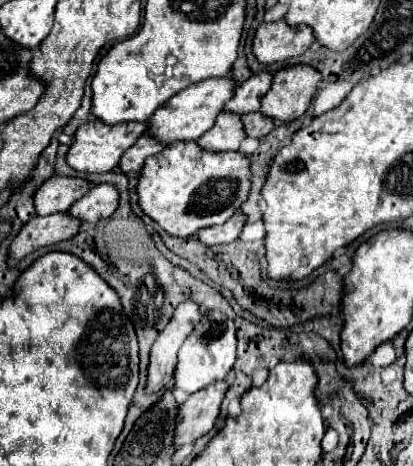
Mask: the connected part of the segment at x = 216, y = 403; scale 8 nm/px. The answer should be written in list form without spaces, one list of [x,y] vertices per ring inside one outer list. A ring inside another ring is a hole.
[[[215,381],[205,389],[193,393],[181,407],[175,427],[175,445],[197,441],[201,435],[209,433],[215,427],[219,417],[219,407],[229,389],[227,381]]]

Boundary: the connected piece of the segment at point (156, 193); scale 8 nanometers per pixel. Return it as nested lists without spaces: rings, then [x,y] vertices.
[[[175,141],[165,149],[165,153],[147,157],[139,177],[139,185],[137,185],[139,205],[167,233],[173,233],[175,237],[191,237],[205,227],[229,221],[235,215],[235,211],[247,201],[251,191],[251,177],[253,177],[251,159],[247,153],[241,153],[241,151],[211,153],[201,145],[197,145],[195,141]]]

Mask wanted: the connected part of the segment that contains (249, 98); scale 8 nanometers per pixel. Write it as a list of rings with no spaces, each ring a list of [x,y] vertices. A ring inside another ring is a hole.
[[[261,71],[257,75],[251,75],[245,83],[241,83],[237,87],[235,95],[227,101],[225,111],[233,111],[233,113],[241,113],[241,115],[259,111],[263,93],[267,93],[271,89],[271,83],[273,83],[271,71]]]

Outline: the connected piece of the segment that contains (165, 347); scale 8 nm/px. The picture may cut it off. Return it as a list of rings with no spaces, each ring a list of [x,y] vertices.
[[[185,299],[169,319],[167,327],[159,333],[157,341],[151,349],[151,363],[149,363],[149,379],[147,391],[155,393],[163,387],[171,385],[173,371],[177,365],[177,353],[187,335],[199,323],[201,313],[199,305],[193,299]]]

